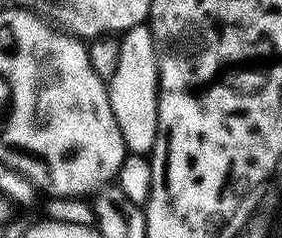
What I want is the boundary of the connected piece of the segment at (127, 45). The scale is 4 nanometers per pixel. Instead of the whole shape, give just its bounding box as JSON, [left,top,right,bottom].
[107,25,159,155]

